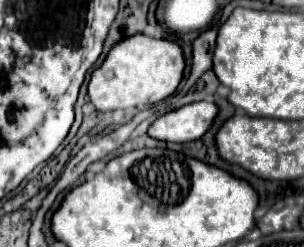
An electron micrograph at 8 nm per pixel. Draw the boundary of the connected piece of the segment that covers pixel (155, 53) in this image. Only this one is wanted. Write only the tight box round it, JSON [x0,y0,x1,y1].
[88,33,186,111]

